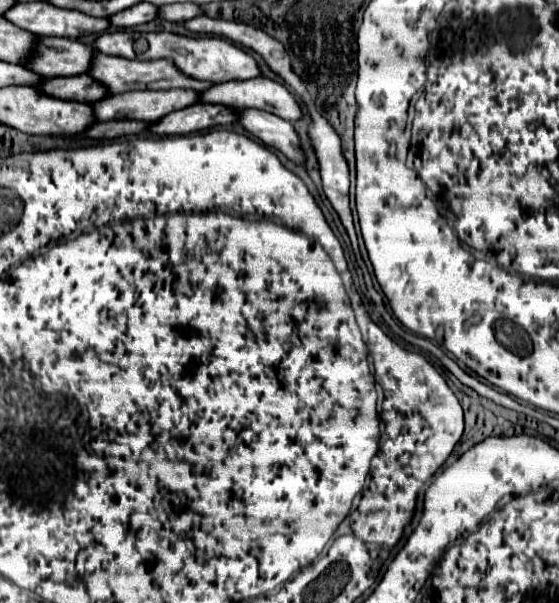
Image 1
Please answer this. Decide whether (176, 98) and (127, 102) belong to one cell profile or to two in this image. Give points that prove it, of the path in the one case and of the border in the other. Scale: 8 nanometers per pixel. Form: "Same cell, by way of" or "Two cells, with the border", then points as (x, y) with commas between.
Same cell, by way of (151, 96)

